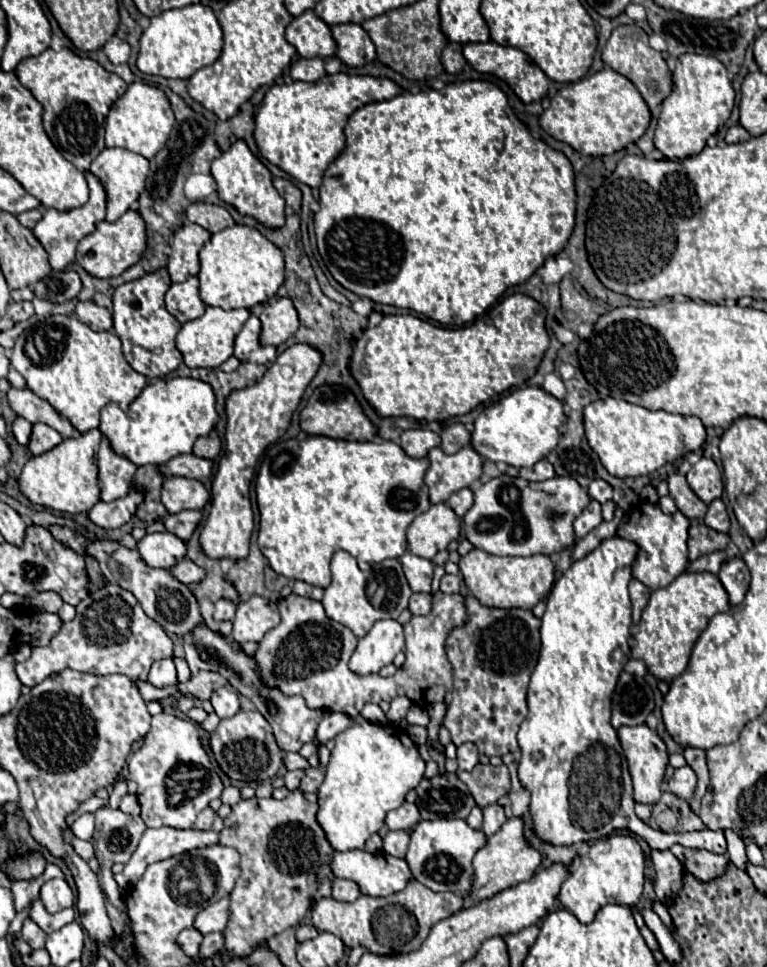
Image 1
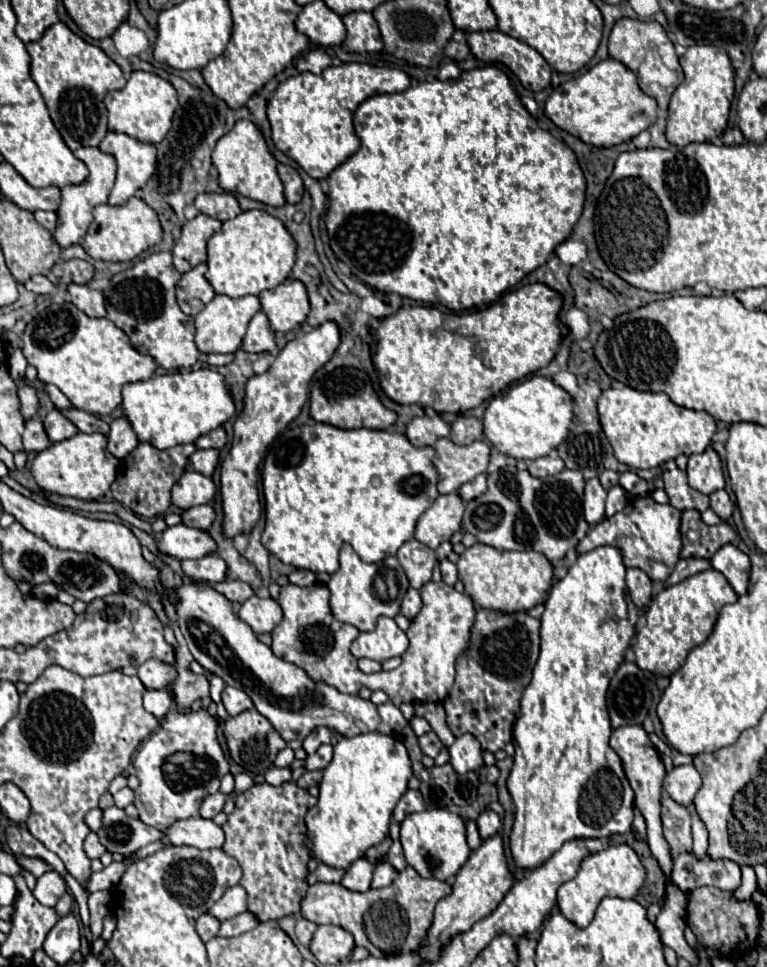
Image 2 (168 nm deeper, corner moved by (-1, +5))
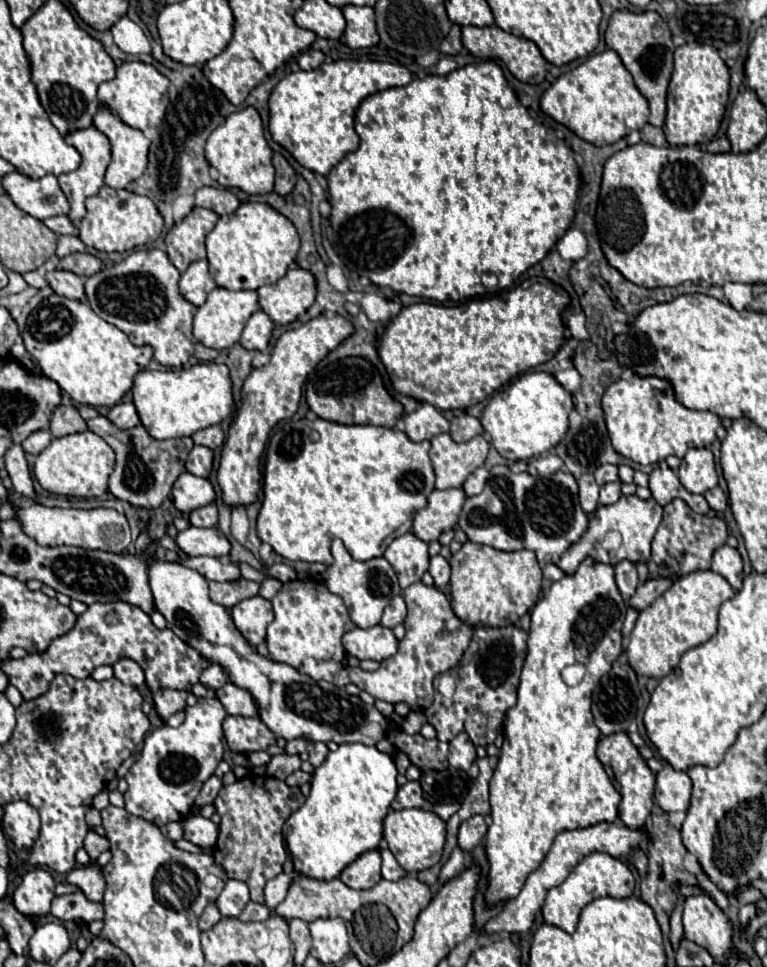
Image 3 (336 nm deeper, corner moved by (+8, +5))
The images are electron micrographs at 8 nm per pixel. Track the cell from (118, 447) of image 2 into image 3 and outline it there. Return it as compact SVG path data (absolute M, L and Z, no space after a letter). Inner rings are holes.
M125 401L125 403L117 403L115 407L109 409L107 413L107 419L121 431L125 429L133 429L139 425L139 417L137 417L137 411L135 411L135 405L131 401Z

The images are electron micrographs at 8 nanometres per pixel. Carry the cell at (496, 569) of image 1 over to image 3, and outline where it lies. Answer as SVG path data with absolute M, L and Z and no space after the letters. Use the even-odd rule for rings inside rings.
M473 541L463 543L463 547L449 559L451 565L451 607L469 627L479 623L491 627L515 625L521 615L525 615L539 599L541 591L541 567L535 553L529 549L505 553L487 545Z

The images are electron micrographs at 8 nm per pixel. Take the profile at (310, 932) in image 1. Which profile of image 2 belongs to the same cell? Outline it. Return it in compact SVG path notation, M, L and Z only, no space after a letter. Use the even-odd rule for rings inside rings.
M298 917L298 923L296 923L296 939L298 939L298 943L304 945L304 947L310 947L310 941L312 941L312 935L314 935L316 927L318 927L316 923Z

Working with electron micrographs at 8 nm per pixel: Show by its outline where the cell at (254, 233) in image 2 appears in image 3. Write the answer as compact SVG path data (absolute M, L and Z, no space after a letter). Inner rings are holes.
M243 203L235 213L219 217L213 231L207 235L207 261L211 279L217 287L243 291L259 289L277 283L295 261L299 251L297 229L287 217L281 217L265 203Z

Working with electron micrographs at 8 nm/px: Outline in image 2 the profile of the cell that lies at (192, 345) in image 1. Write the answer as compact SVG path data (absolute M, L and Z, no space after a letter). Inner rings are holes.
M216 295L196 315L196 345L202 353L234 353L242 345L250 319L260 311L260 299L254 295L232 299L228 295Z

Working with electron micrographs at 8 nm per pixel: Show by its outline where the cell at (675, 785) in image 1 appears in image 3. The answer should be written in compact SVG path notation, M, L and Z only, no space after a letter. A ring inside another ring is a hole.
M665 765L657 773L655 799L663 811L687 811L693 791L693 781L685 771L677 771L671 765Z

